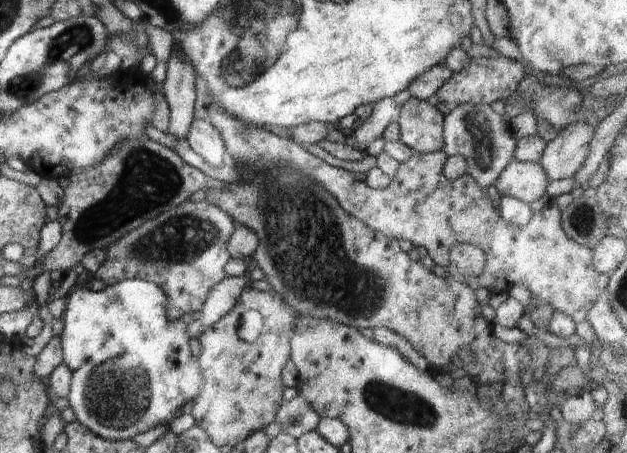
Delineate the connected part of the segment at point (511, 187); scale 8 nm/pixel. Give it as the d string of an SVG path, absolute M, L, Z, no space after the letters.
M513 159L494 185L502 195L518 198L529 204L544 196L549 184L550 180L540 164Z

